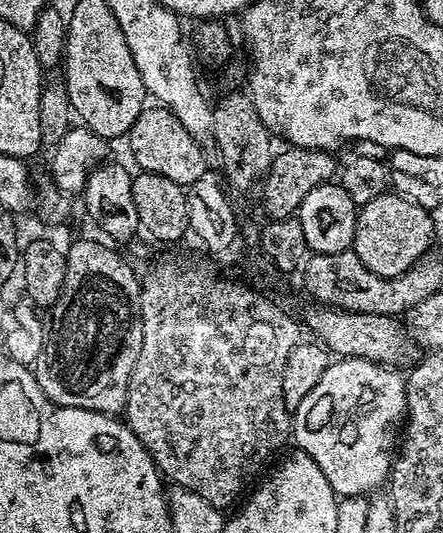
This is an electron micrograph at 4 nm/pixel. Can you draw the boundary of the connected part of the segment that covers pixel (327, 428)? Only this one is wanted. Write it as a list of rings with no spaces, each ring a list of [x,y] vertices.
[[[341,357],[328,365],[314,392],[294,411],[291,437],[322,468],[338,496],[368,496],[389,481],[398,427],[408,409],[406,378],[399,372],[369,359]]]

